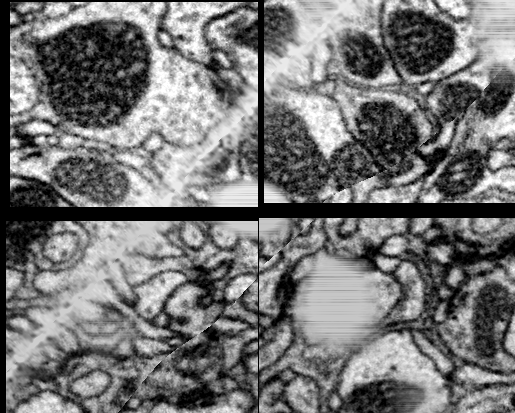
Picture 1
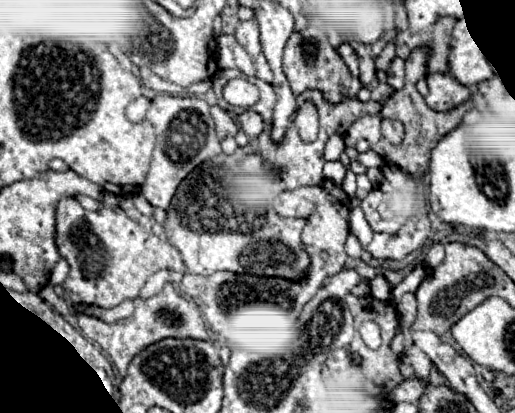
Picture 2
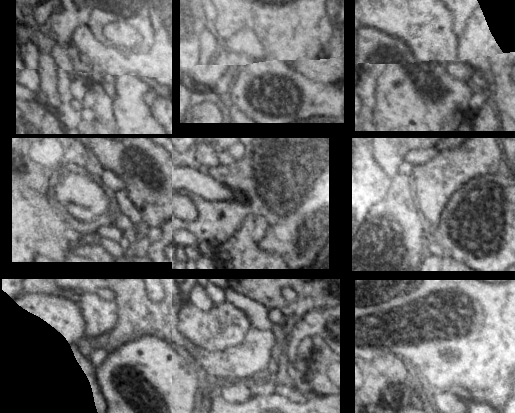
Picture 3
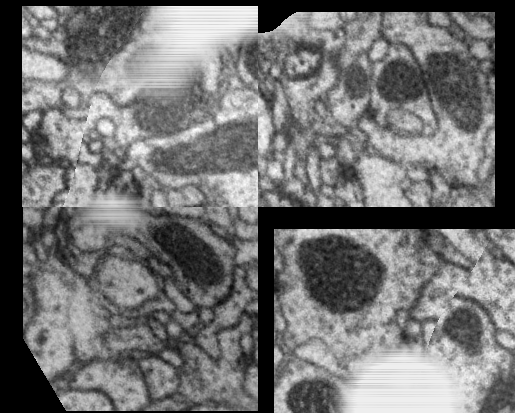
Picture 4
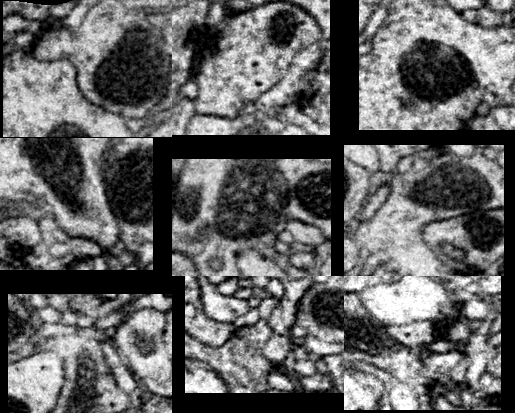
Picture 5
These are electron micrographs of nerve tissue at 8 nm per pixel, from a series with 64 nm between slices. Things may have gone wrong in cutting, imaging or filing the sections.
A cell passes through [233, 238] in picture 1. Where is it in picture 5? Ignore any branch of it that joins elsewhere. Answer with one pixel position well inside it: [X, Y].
[305, 261]

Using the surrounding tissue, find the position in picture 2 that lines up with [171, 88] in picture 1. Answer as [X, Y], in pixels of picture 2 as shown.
[102, 146]

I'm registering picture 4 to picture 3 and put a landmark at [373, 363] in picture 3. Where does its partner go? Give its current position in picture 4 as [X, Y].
[178, 193]

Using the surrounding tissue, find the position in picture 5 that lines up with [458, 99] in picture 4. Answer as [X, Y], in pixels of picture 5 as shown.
[436, 194]

